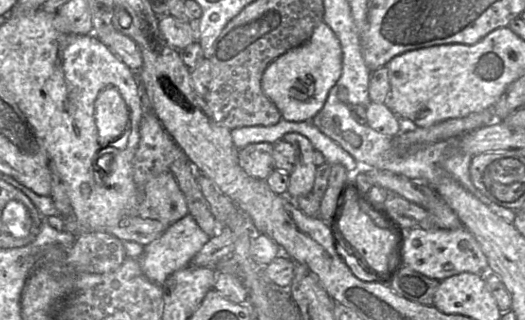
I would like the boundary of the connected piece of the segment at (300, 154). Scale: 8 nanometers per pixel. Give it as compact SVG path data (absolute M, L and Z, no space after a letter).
M286 133L283 138L295 149L295 166L289 174L289 185L286 196L294 200L312 191L316 165L313 161L314 147L300 133Z

